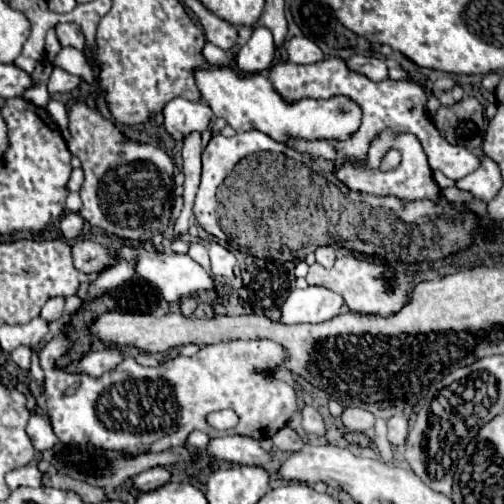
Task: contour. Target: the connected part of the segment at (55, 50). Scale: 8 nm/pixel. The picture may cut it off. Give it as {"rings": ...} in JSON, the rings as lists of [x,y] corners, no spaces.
{"rings":[[[49,30],[49,32],[47,32],[45,50],[47,50],[47,58],[49,58],[51,62],[55,60],[55,56],[57,56],[57,54],[59,54],[59,50],[61,50],[61,44],[59,44],[59,40],[57,40],[57,36],[55,36],[55,32],[53,32],[53,30]]]}

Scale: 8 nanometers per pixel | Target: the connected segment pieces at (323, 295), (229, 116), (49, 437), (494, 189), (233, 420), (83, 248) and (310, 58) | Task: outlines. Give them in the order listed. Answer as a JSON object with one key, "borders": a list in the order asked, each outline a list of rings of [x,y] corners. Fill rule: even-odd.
{"borders":[[[[321,286],[293,290],[281,306],[281,324],[319,324],[337,316],[343,308],[341,296]]],[[[209,68],[195,72],[197,88],[201,90],[203,100],[215,112],[217,118],[225,118],[231,128],[237,132],[259,130],[271,136],[273,140],[293,148],[295,140],[335,140],[343,142],[351,138],[361,126],[361,108],[347,96],[333,96],[329,100],[303,98],[287,102],[273,88],[271,80],[263,74],[241,76],[233,68]]],[[[33,414],[29,418],[27,434],[29,434],[29,438],[33,442],[33,448],[37,452],[49,450],[49,448],[53,448],[59,442],[55,432],[53,432],[53,428],[51,428],[51,424],[49,424],[49,420],[45,416],[39,416],[39,414]]],[[[485,156],[481,160],[481,168],[477,168],[477,172],[473,172],[473,174],[457,180],[455,186],[459,190],[471,192],[477,200],[491,202],[497,196],[497,192],[501,190],[503,178],[501,178],[501,172],[499,172],[497,164],[493,164],[493,160],[489,160]]],[[[223,410],[223,412],[213,412],[207,416],[209,424],[217,430],[229,430],[229,428],[235,428],[237,426],[237,414],[233,410]]],[[[77,240],[71,248],[71,256],[73,266],[83,274],[101,272],[117,264],[117,256],[113,254],[113,250],[93,240]]],[[[293,36],[287,42],[287,54],[289,54],[289,62],[293,64],[313,64],[323,58],[321,48],[305,36]]]]}

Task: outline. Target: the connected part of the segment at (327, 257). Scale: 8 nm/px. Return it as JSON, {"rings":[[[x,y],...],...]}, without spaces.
{"rings":[[[319,246],[315,250],[315,256],[317,256],[319,264],[323,264],[325,268],[331,268],[333,260],[335,260],[335,250],[333,250],[333,246]]]}

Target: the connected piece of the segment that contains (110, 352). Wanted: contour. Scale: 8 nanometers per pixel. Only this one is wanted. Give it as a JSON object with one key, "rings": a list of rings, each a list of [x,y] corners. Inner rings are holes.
{"rings":[[[117,346],[103,348],[103,350],[93,350],[77,364],[77,372],[87,372],[89,376],[97,378],[103,372],[109,372],[109,370],[117,368],[123,360],[125,360],[125,352],[121,352]]]}

